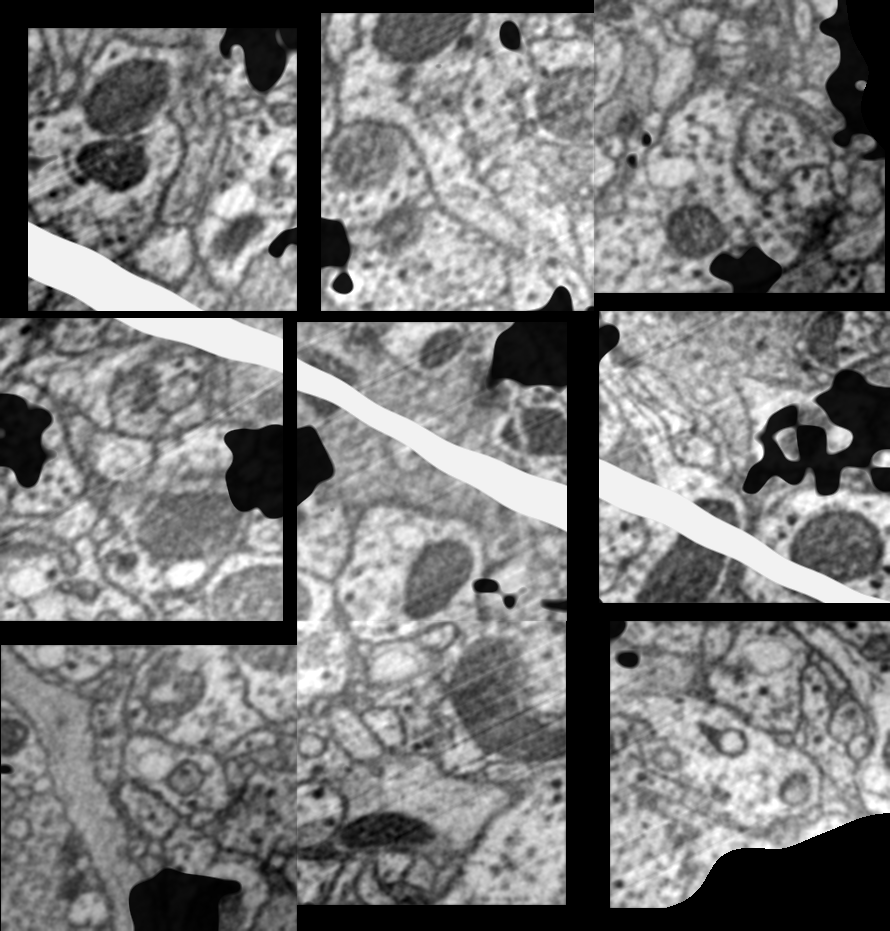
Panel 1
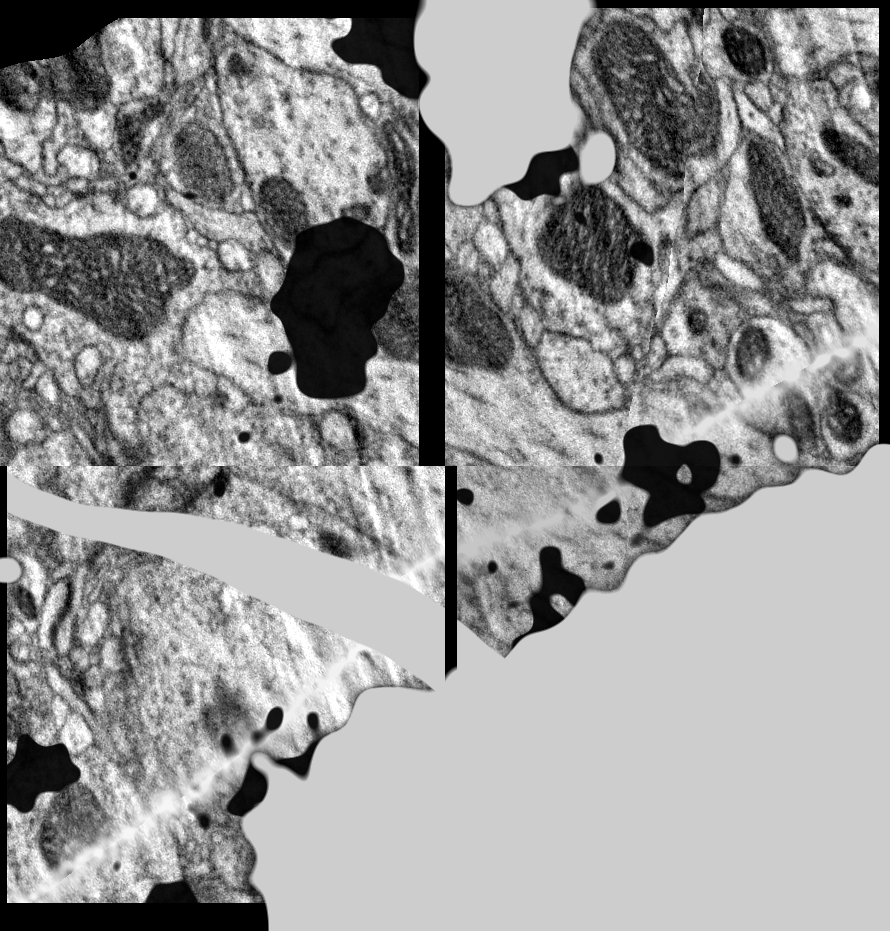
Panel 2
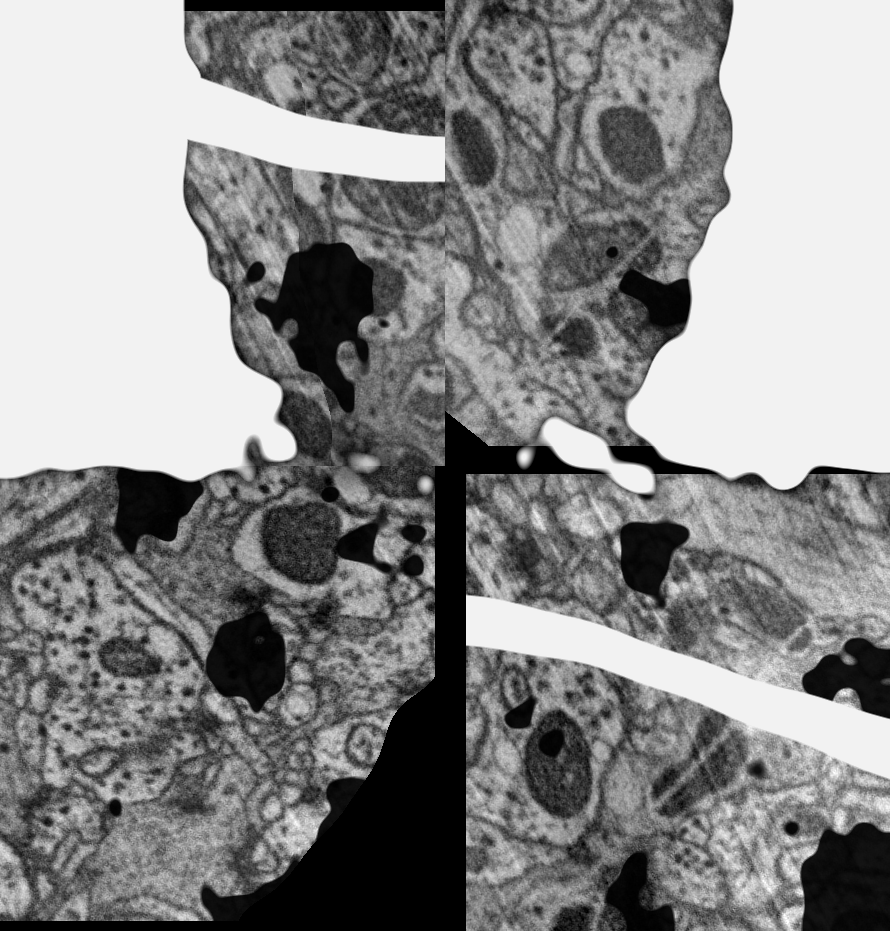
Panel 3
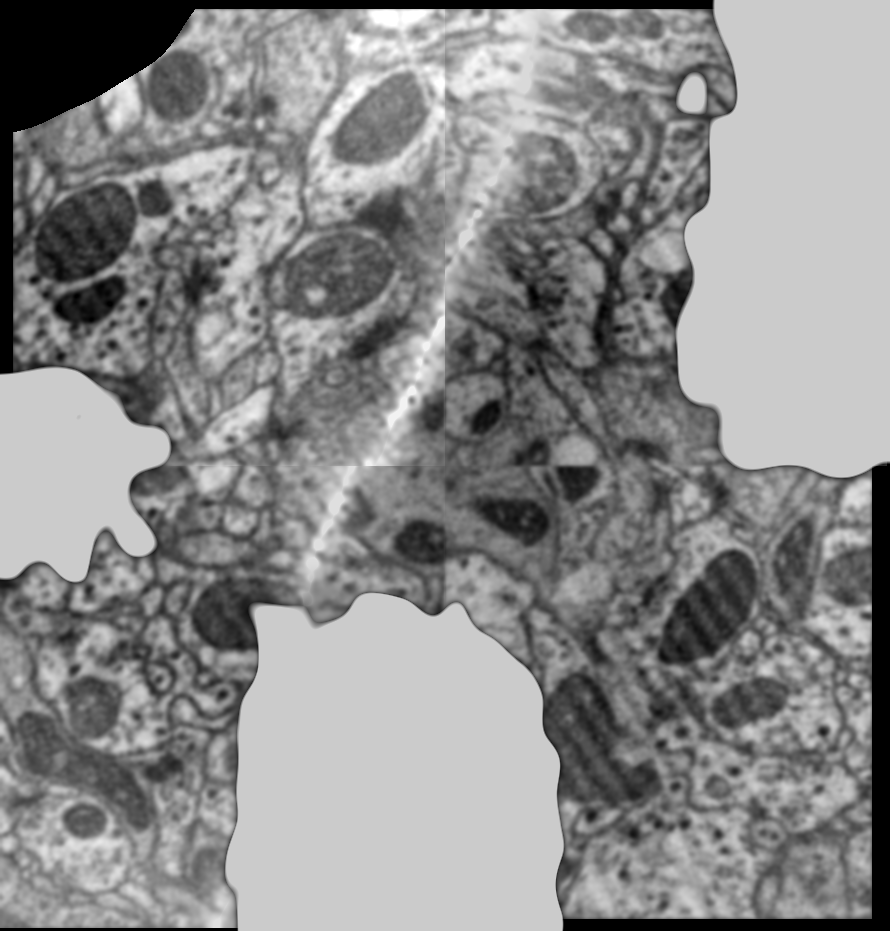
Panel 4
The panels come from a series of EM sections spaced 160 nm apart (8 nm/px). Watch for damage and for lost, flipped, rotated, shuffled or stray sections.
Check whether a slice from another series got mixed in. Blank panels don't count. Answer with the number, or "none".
2

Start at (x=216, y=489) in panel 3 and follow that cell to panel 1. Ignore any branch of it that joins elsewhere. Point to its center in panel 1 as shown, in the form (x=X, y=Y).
(x=690, y=446)

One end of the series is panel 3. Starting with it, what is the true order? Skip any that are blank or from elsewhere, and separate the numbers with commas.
3, 1, 4

